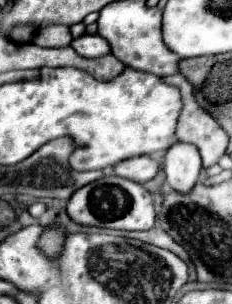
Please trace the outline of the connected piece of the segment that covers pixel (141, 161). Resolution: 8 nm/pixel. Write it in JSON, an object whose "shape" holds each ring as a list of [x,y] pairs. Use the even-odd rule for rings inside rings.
{"shape":[[[137,156],[137,158],[129,158],[129,160],[115,164],[117,176],[135,180],[139,184],[153,180],[157,176],[157,172],[159,172],[159,164],[151,156]]]}

